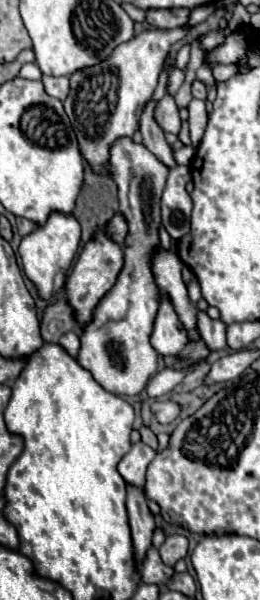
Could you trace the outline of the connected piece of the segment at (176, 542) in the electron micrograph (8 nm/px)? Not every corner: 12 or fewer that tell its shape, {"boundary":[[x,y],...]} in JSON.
{"boundary":[[169,536],[159,554],[167,566],[187,554],[185,536]]}

